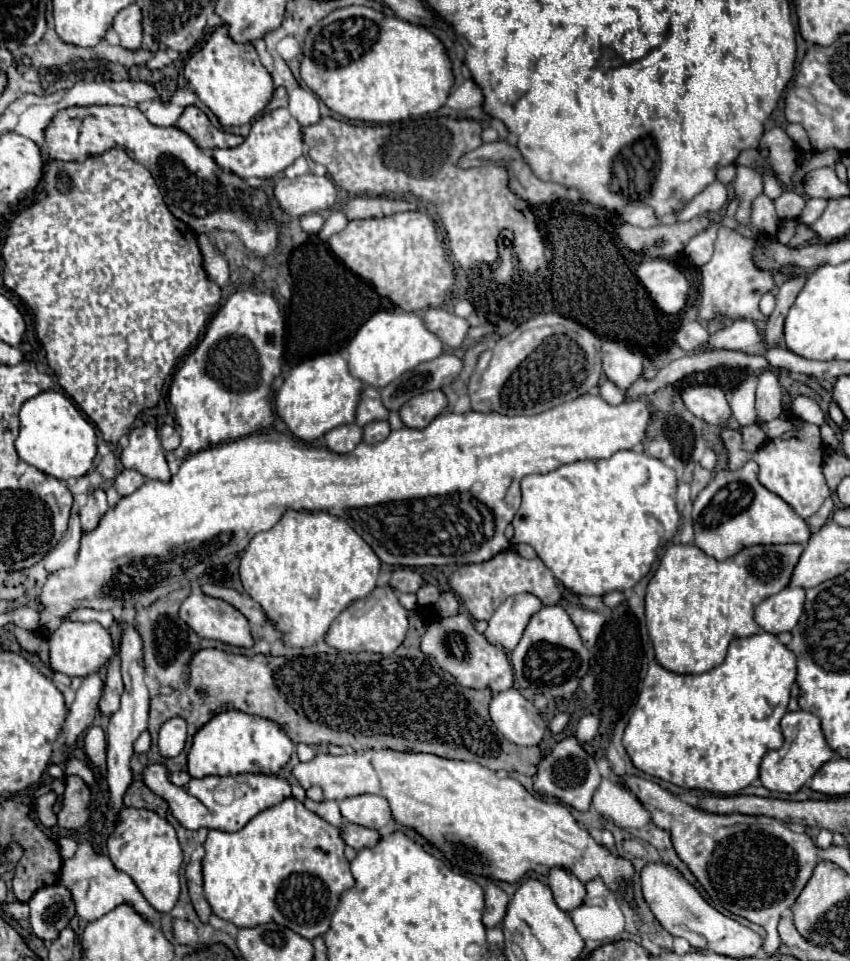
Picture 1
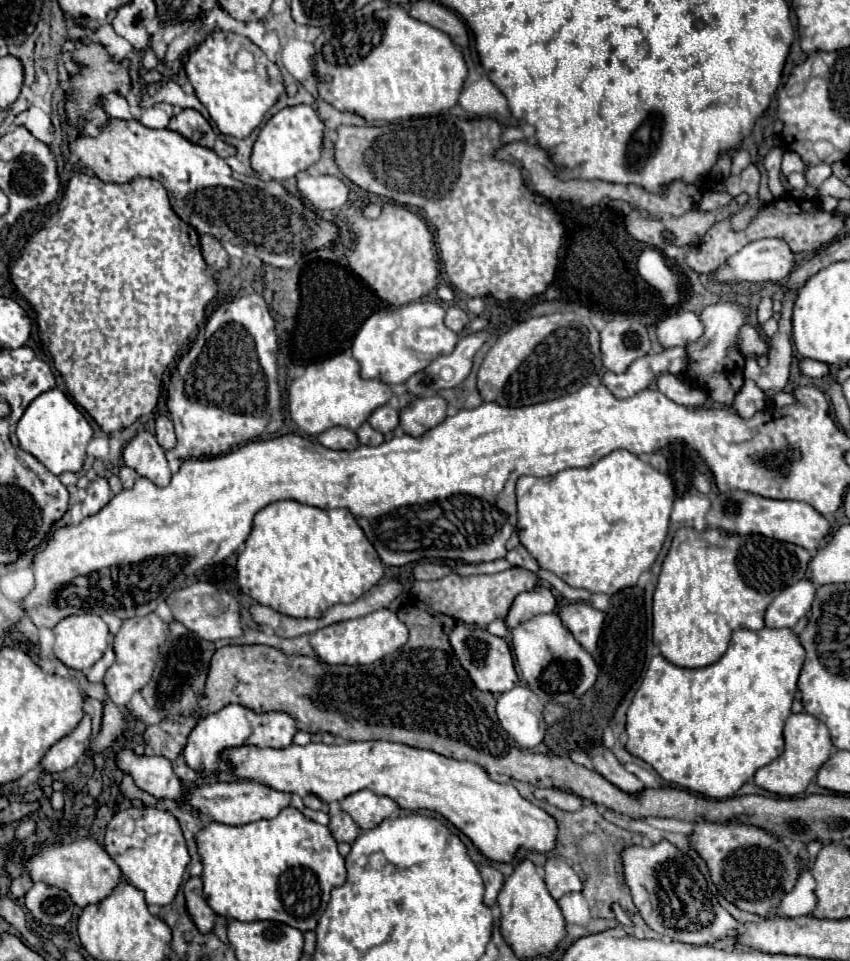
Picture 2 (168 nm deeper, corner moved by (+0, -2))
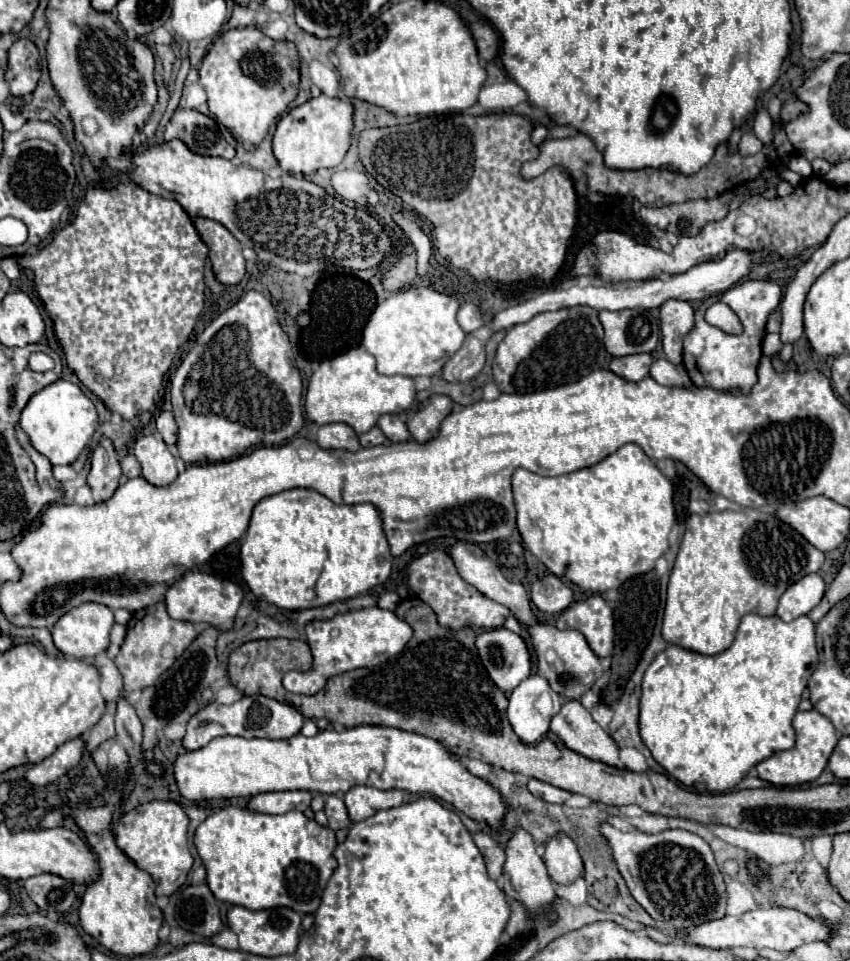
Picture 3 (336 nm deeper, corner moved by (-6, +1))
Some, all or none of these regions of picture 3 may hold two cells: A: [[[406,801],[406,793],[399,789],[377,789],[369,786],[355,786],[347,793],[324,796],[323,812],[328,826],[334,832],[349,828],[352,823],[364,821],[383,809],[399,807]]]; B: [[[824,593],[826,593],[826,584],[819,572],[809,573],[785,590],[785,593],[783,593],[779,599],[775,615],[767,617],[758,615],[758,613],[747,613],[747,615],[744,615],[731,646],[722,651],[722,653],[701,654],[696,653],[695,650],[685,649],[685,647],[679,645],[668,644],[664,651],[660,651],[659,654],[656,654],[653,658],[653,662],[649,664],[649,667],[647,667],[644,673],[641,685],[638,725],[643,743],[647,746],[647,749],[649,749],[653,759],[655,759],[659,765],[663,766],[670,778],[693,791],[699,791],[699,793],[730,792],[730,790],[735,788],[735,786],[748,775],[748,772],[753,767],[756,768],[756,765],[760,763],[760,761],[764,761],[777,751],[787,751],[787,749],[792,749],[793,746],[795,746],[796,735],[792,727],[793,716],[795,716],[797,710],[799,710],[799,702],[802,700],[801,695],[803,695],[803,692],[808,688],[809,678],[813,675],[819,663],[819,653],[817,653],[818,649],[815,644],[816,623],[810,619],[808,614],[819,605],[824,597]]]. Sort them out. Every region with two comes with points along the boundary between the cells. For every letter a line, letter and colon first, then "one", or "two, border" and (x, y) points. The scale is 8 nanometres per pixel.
A: two, border (343, 795), (348, 818), (352, 822)
B: two, border (776, 613), (786, 621), (802, 614), (807, 615)

